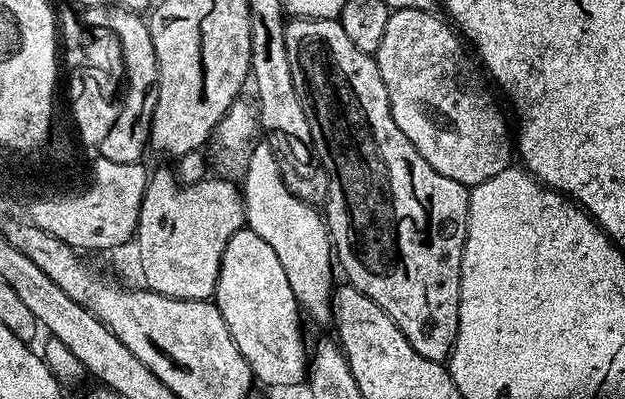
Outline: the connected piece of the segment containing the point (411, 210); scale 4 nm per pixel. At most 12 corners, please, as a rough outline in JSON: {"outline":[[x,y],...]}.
{"outline":[[338,19],[286,24],[337,266],[449,360],[470,191]]}

